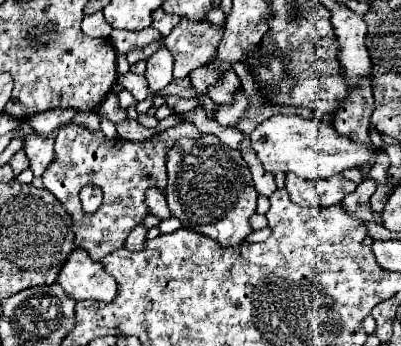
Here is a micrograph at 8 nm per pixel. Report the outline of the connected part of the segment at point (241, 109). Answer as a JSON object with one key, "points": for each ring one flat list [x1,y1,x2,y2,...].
{"points":[[238,90,234,94,234,102,232,104,228,104,228,106,214,104,214,118,224,128,238,126,238,122,244,118,244,112,246,112,246,94,242,90]]}

